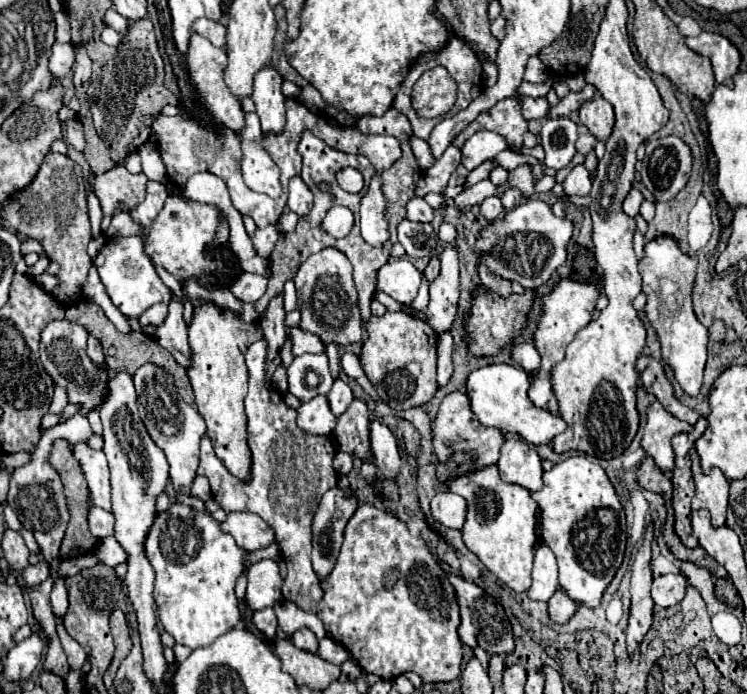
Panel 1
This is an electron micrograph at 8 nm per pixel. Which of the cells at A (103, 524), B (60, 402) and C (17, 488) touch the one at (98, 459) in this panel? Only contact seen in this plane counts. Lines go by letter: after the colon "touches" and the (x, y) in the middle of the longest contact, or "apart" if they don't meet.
A: touches (100, 507)
B: apart
C: touches (79, 440)

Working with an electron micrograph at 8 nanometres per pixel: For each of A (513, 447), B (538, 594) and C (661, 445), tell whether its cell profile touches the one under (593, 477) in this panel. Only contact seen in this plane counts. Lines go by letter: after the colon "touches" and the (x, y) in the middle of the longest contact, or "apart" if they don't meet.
A: touches (542, 484)
B: touches (556, 562)
C: apart

